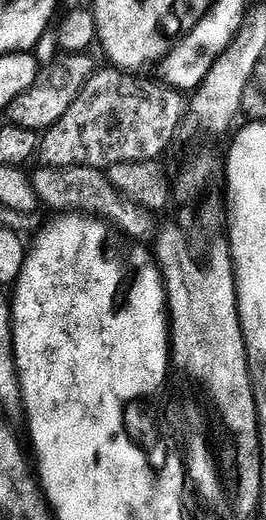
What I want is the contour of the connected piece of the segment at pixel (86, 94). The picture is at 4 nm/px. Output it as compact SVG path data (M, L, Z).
M106 66L84 80L78 95L68 104L65 116L44 132L35 154L40 166L105 169L126 161L156 160L168 147L169 141L163 137L163 131L174 131L180 101L171 100L172 92L161 85L151 86L149 97L139 93L125 94L122 70Z

